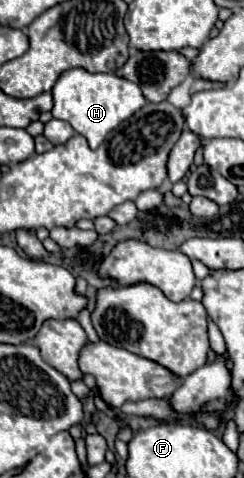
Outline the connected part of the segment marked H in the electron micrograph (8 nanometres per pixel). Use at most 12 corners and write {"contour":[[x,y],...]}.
{"contour":[[71,68],[53,118],[97,148],[145,104],[137,84]]}

